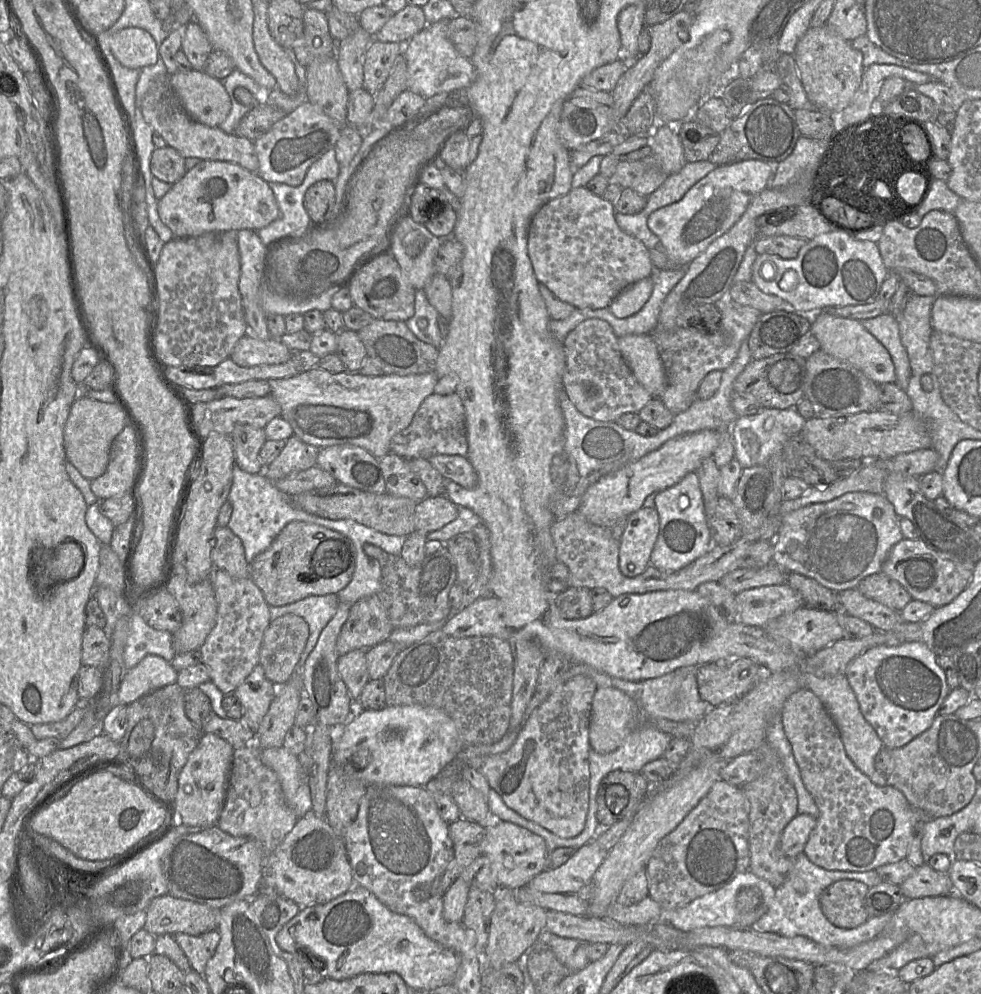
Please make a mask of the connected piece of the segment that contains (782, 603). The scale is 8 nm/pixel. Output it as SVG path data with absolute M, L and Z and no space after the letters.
M786 583L744 590L736 594L736 604L738 621L761 628L770 620L805 605Z

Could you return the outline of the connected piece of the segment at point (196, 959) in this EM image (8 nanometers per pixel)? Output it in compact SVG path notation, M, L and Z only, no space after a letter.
M214 929L199 935L176 933L173 936L188 958L191 968L204 976L206 964L221 939L219 931Z

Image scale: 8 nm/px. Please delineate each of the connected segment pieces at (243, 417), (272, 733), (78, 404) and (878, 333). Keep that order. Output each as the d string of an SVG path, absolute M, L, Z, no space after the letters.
M270 395L245 399L219 397L208 402L194 403L193 413L200 433L208 437L210 433L230 435L236 424L249 424L264 428L273 418L280 416L281 406Z
M295 685L279 686L269 709L256 732L256 743L262 748L283 746L286 732L294 725L302 690Z
M78 396L70 409L64 427L64 449L67 461L71 462L88 480L100 477L107 469L112 442L124 427L126 427L124 414L115 403Z
M883 314L861 322L889 352L896 374L894 384L906 391L910 380L910 364L906 349L901 343L896 317L892 314Z

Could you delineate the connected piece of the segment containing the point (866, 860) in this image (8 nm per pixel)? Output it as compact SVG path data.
M799 689L791 694L784 703L781 715L801 778L819 810L816 826L804 848L808 859L826 870L852 872L871 871L884 864L905 859L916 823L929 817L923 811L913 808L899 790L889 785L874 784L853 764L845 752L837 726L812 691Z

